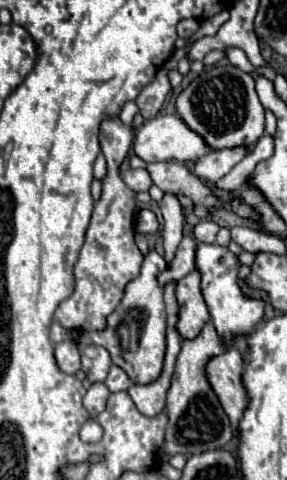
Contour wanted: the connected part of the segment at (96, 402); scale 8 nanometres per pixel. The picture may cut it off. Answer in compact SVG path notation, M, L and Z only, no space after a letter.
M96 382L88 388L88 392L84 394L84 408L92 418L96 418L106 408L108 396L110 396L110 390L102 382Z

